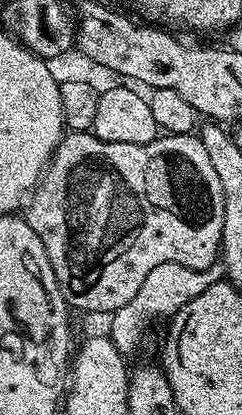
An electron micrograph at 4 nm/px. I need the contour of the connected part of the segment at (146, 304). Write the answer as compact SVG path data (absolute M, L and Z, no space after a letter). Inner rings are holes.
M216 261L203 270L184 268L184 264L160 264L157 268L152 268L144 284L140 284L140 292L136 292L136 296L132 296L132 300L128 300L124 308L109 315L108 337L114 341L116 348L123 356L130 356L138 346L138 318L142 322L150 322L153 318L169 320L173 318L175 312L184 308L184 304L188 304L188 300L196 300L200 292L205 292L207 288L212 288L212 284L223 281L225 278L226 268L221 261Z

